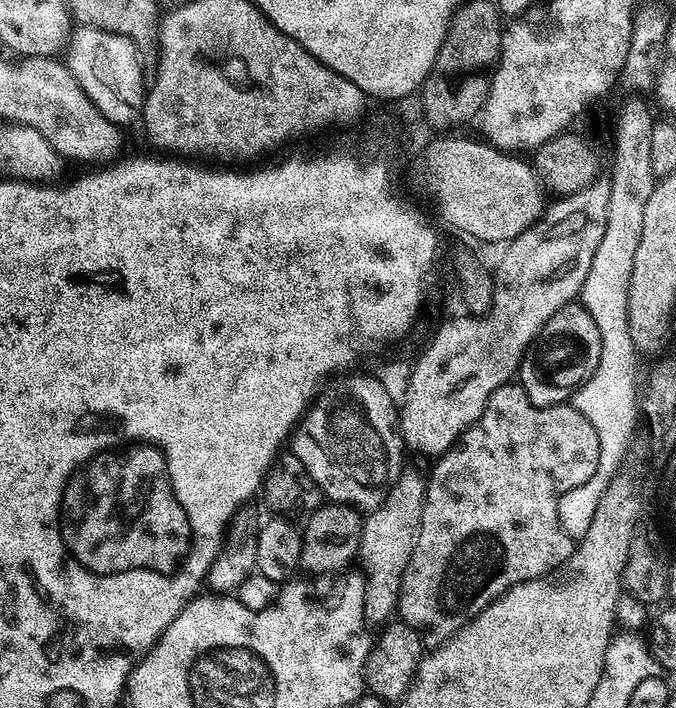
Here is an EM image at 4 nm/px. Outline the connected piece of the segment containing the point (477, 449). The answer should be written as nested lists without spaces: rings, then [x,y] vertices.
[[[509,382],[498,386],[498,390],[494,390],[494,394],[490,394],[490,402],[486,402],[486,410],[480,419],[468,427],[459,440],[438,457],[433,463],[436,465],[432,468],[432,477],[430,475],[427,477],[428,489],[422,506],[422,526],[418,530],[414,554],[410,554],[410,562],[406,562],[406,570],[402,574],[398,605],[399,619],[411,626],[415,632],[419,632],[425,645],[443,644],[459,628],[469,624],[477,614],[486,610],[486,606],[490,606],[494,601],[500,599],[502,593],[513,588],[515,584],[544,576],[566,563],[572,553],[574,540],[560,528],[558,522],[559,495],[562,492],[574,490],[574,486],[586,482],[586,478],[590,478],[594,474],[594,470],[598,466],[599,453],[598,434],[594,434],[590,422],[586,422],[586,418],[582,418],[571,403],[565,402],[554,404],[550,408],[539,408],[534,406],[534,402],[530,402],[526,390],[520,383]]]

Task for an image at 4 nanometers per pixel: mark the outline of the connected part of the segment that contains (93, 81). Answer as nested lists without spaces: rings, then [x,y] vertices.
[[[84,26],[71,37],[71,52],[72,57],[67,57],[66,63],[102,115],[121,126],[141,119],[146,95],[143,57],[130,37],[107,27]]]

